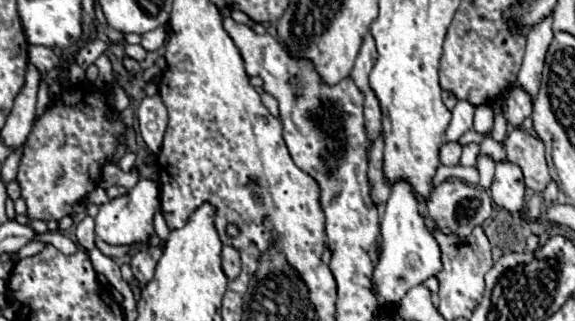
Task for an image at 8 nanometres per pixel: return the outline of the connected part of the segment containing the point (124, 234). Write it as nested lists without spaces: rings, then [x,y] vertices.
[[[140,179],[126,195],[100,205],[100,211],[96,215],[96,235],[108,245],[146,243],[154,235],[154,215],[160,211],[158,195],[160,189],[156,179]]]

